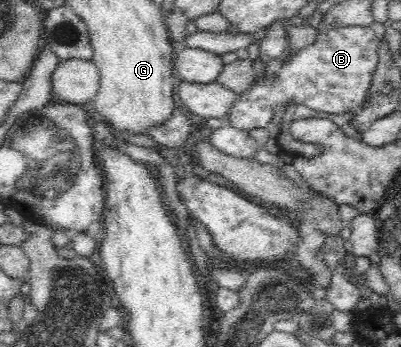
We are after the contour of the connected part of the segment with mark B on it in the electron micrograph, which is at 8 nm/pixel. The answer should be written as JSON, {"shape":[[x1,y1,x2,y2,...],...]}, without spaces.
{"shape":[[321,26,318,28,319,33,316,34,316,40,296,52,295,56,282,65,276,76,266,76,265,74,257,78,253,84,246,89,233,107,227,114,227,121,232,123,234,127,248,130,254,128,266,128,276,109,283,109,288,101,294,103,302,103,308,108,320,112,322,115,339,115,349,110,354,110,356,106,364,106,366,104,366,92,370,88,373,74,376,70,378,62,379,40,374,31,366,26,344,26,344,28,334,28,330,32,323,34]]}

